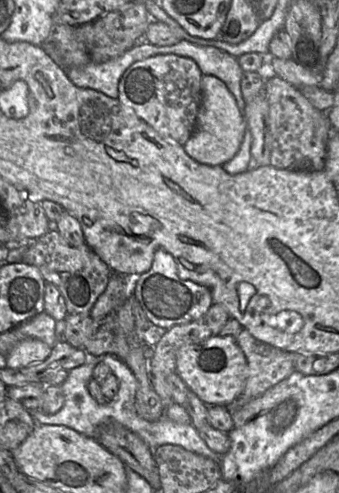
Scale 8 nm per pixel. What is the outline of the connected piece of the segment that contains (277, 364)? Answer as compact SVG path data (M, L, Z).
M246 329L235 340L246 357L248 376L241 395L226 406L230 413L261 396L295 371L293 353L256 340Z

